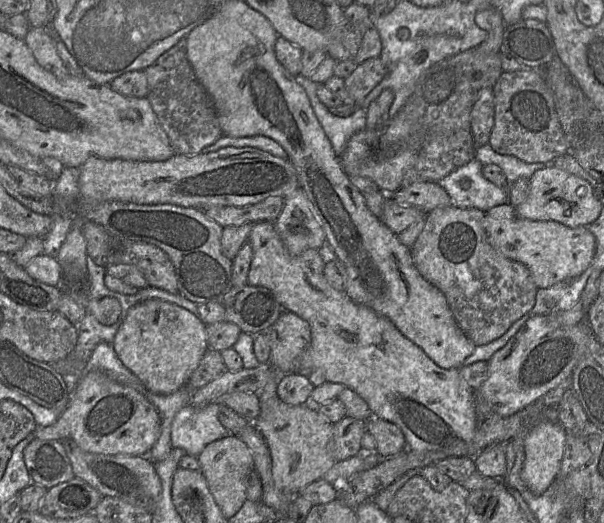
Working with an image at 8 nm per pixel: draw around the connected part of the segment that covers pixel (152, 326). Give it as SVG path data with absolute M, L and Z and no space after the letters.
M148 299L129 308L112 342L114 350L124 366L136 375L153 393L171 394L187 385L190 374L198 367L209 349L206 325L191 311L160 299Z

